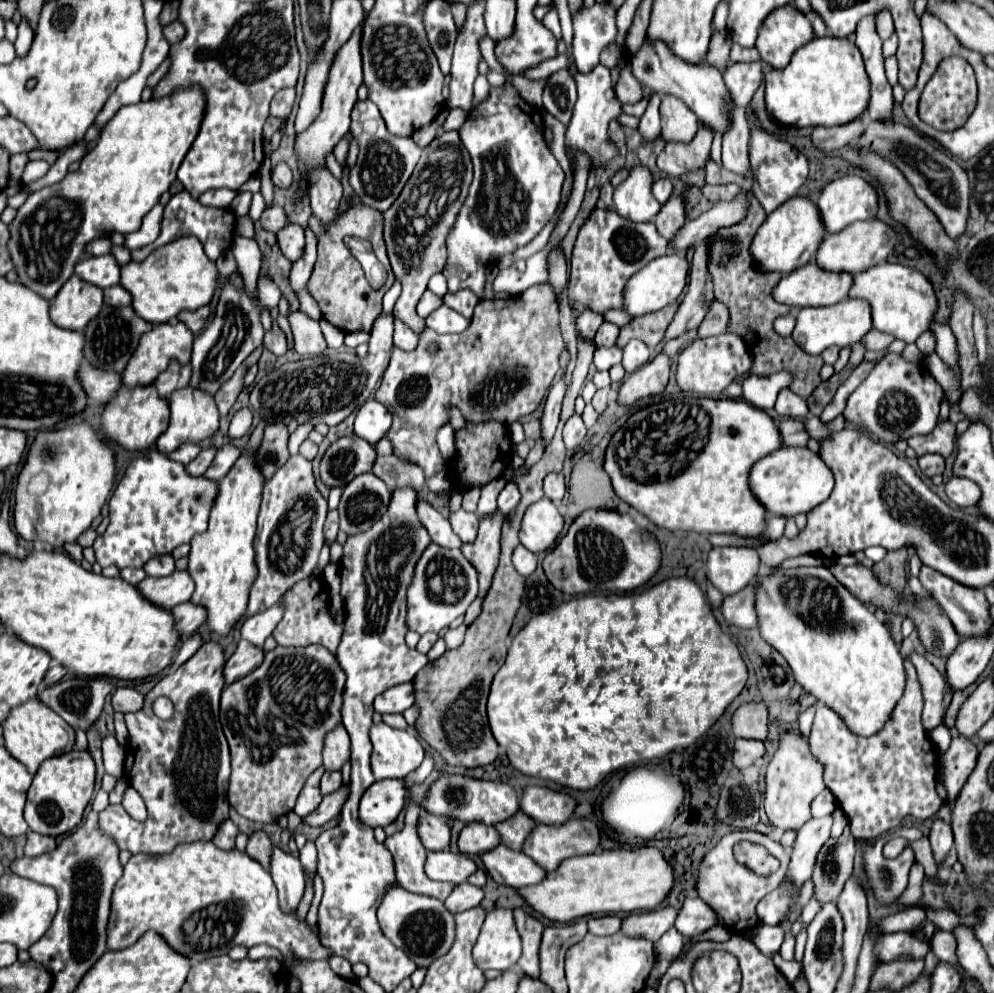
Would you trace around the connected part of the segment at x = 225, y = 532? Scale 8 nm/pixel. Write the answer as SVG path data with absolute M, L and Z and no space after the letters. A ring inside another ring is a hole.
M242 451L242 457L232 465L230 473L218 481L216 503L208 529L192 537L192 551L188 571L196 581L196 591L190 601L200 603L208 609L208 627L218 635L226 637L228 631L246 615L248 591L256 581L256 557L254 557L254 535L256 517L262 501L264 475L254 463L254 455Z

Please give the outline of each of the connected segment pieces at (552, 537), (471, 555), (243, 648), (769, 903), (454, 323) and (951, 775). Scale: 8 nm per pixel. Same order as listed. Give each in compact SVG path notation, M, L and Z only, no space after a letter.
M542 497L540 501L532 503L522 517L520 543L534 553L548 551L556 545L562 527L564 519L560 511L548 497Z
M498 509L486 517L480 517L478 537L474 539L474 543L462 545L464 555L480 573L480 597L488 593L494 571L498 567L502 523L504 523L504 517L498 513Z
M242 639L238 643L238 649L234 651L234 655L228 659L228 663L224 667L226 683L234 683L236 679L242 679L250 671L254 671L262 661L264 661L264 649Z
M776 889L772 891L772 895L766 895L758 907L756 907L756 913L758 913L758 919L766 925L776 925L780 923L780 919L784 917L788 905L790 905L790 895L786 895L786 891L782 889Z
M442 305L438 307L438 311L434 311L428 319L426 325L430 329L434 329L436 333L462 333L469 326L470 321L462 315L458 315L456 311L452 311L450 307Z
M958 735L952 739L950 749L944 755L944 785L948 791L948 801L954 801L966 779L976 767L978 749L972 739Z

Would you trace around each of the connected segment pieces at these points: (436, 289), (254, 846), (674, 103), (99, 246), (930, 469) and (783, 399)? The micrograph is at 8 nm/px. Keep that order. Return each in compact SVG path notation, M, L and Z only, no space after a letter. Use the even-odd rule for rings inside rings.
M436 273L436 275L430 279L428 289L430 289L432 293L436 293L438 297L444 297L444 295L446 295L446 279L442 277L442 273Z
M254 831L254 833L248 837L246 851L248 851L254 859L258 859L258 863L260 863L264 869L270 867L272 841L270 841L270 837L266 835L266 831Z
M674 95L662 97L660 119L662 119L662 137L666 141L688 143L698 131L696 115L692 115L688 105L682 99L676 99Z
M100 237L100 239L94 239L94 241L90 241L86 245L86 253L90 253L90 255L106 255L106 253L110 253L110 247L112 247L112 243L108 239Z
M924 455L924 457L918 459L918 463L920 463L920 469L922 469L928 477L944 471L944 457L942 457L942 455Z
M790 389L780 391L774 411L780 417L792 417L792 419L804 419L804 417L808 417L808 405L806 405L806 401L802 397L798 397L796 393L792 393Z

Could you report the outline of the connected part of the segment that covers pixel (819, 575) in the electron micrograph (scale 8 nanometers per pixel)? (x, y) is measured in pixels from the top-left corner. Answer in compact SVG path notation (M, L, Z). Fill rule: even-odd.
M798 567L764 577L756 597L756 611L764 641L784 655L802 689L836 711L854 735L870 737L884 729L884 723L888 723L896 703L904 695L904 659L886 625L880 623L878 617L832 573L828 573L828 567Z

